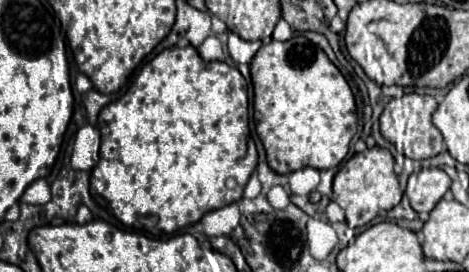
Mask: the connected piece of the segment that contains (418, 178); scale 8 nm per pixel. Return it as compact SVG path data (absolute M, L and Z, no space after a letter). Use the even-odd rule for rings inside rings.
M421 168L409 176L405 194L415 212L431 212L449 186L451 178L441 168Z

